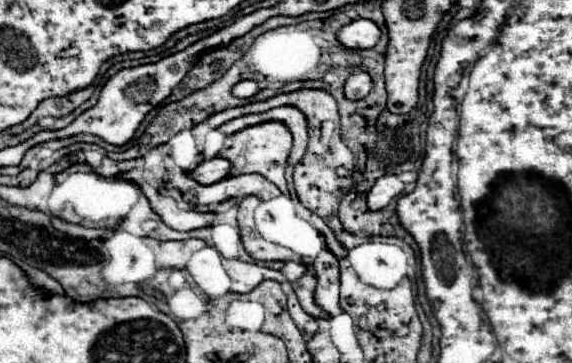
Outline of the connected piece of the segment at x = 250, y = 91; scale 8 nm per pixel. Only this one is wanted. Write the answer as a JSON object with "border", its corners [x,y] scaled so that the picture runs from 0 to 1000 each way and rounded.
{"border":[[[421,220],[421,226],[411,231],[407,259],[418,264],[418,270],[439,270],[449,248],[453,248],[453,231],[449,226],[442,226],[442,220]]]}

